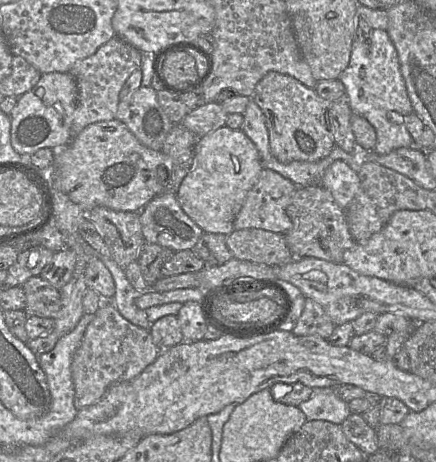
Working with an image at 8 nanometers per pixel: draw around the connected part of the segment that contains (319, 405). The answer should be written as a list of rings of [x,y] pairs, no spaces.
[[[334,387],[313,389],[312,396],[298,406],[307,421],[325,420],[341,425],[351,414],[348,403],[337,395]]]

